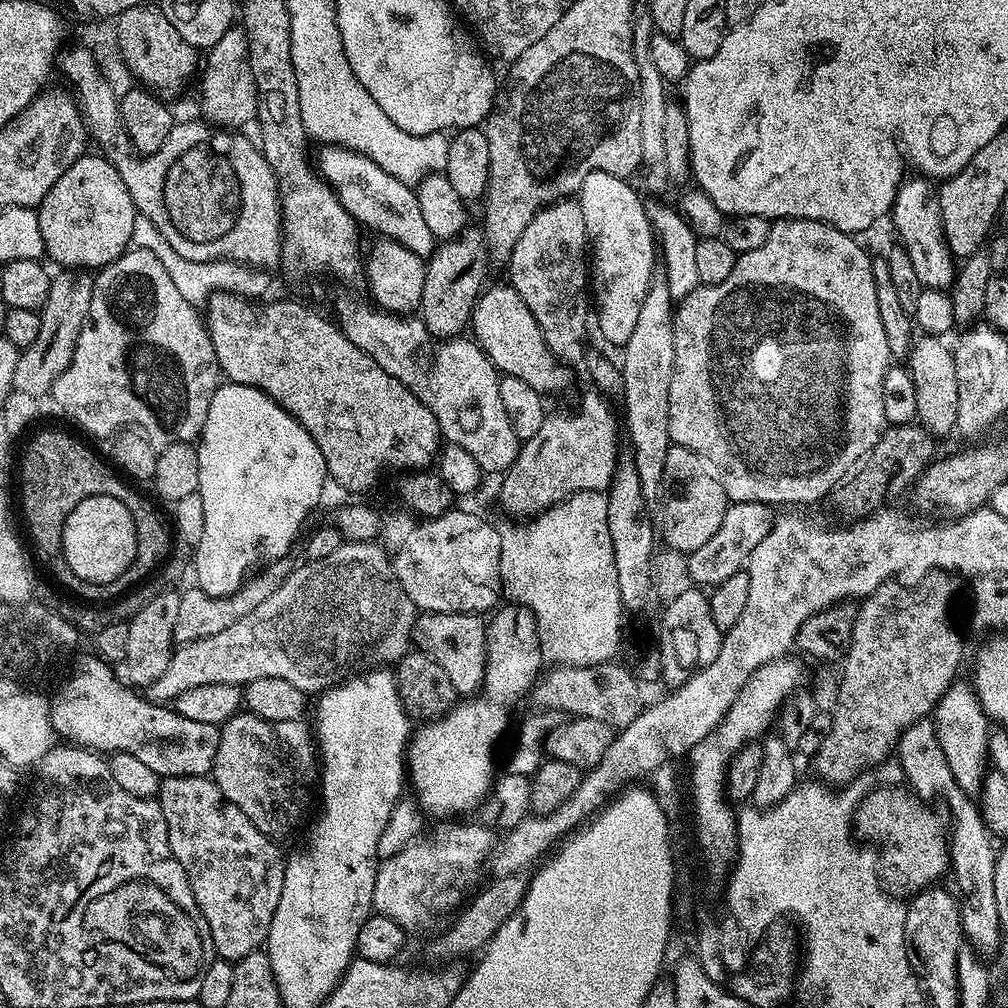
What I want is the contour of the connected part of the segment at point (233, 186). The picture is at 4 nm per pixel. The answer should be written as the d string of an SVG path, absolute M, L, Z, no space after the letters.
M212 132L210 138L200 142L194 142L192 146L188 146L186 150L182 150L166 168L164 178L162 178L162 204L168 216L168 226L176 230L178 238L184 238L186 244L196 244L196 246L204 246L204 244L214 244L226 236L232 234L234 238L234 228L241 223L242 208L244 208L244 192L242 192L242 180L238 176L236 166L240 164L232 164L230 156L226 152L216 152L212 146Z

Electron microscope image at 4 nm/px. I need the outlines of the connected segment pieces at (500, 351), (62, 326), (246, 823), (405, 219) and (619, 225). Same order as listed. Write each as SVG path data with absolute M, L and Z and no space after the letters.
M511 286L488 288L476 301L470 324L476 327L475 339L489 360L497 366L508 364L507 375L522 378L541 394L560 392L567 386L569 369L548 348L543 330Z
M60 270L52 276L52 285L44 307L39 309L40 329L38 338L23 349L18 358L18 366L14 370L13 389L23 394L44 398L49 395L54 382L70 366L74 358L74 350L78 342L78 334L82 334L84 325L90 315L90 302L96 295L97 281L91 280L84 270Z
M207 775L163 777L158 803L166 818L170 850L190 882L190 890L200 908L199 919L212 935L210 944L216 947L215 955L221 960L235 962L246 958L246 954L261 951L278 910L278 898L282 898L286 856L280 853L281 845L262 834L262 830L258 830L238 806L231 804L216 781Z
M324 146L319 149L320 164L318 160L318 171L323 176L325 182L336 191L336 197L340 204L346 206L346 210L357 223L363 227L376 228L385 239L398 241L400 245L406 246L408 250L413 250L414 254L427 259L435 252L436 239L426 221L423 219L422 210L419 209L415 189L406 183L398 181L393 175L382 170L372 159L358 154L356 151L350 151L349 148L337 148L335 146Z
M592 172L578 189L578 203L590 241L590 288L594 293L594 308L600 311L600 332L605 342L616 346L624 345L630 334L634 334L634 326L638 323L636 312L642 310L642 300L646 298L650 278L658 264L658 244L654 239L654 224L649 209L644 209L640 201L641 193L636 193L628 183L627 179L614 174Z

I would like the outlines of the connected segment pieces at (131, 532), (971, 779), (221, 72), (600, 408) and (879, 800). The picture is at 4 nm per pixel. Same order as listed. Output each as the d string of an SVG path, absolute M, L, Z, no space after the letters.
M95 496L86 498L70 510L70 518L66 518L62 530L62 546L64 561L68 569L85 585L99 584L105 586L114 582L128 569L136 553L137 530L130 510L118 502L118 498Z
M962 680L955 681L933 709L932 720L940 748L957 786L969 797L977 797L983 788L990 764L988 756L990 721L973 687Z
M233 26L218 38L213 48L207 49L208 65L203 65L204 81L200 84L200 112L209 125L224 130L240 130L243 124L252 124L256 118L258 94L254 74L250 74L248 39L243 27Z
M591 391L581 398L576 412L556 412L553 416L552 413L545 415L538 434L521 443L516 461L507 472L503 473L501 480L504 481L500 484L500 504L510 515L520 516L516 518L535 518L578 492L604 492L615 478L618 463L616 443L622 440L618 416L617 413L616 416L612 413L611 406L604 401L607 399L599 391Z
M880 788L877 792L869 791L854 817L854 832L857 837L865 836L873 845L881 844L888 851L888 860L896 867L896 876L904 884L913 884L916 890L931 889L949 871L949 841L945 829L940 829L940 820L927 808L923 799L904 788Z

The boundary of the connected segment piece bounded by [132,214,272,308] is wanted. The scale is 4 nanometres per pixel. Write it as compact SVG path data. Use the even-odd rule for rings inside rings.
M137 215L132 231L132 244L140 249L154 254L165 267L166 272L173 279L178 294L197 308L203 307L209 297L215 292L233 292L245 298L262 298L272 286L272 274L265 269L257 269L249 265L242 265L230 260L211 260L210 262L192 262L181 255L178 255L162 236L161 232L154 226L152 220L145 216Z

